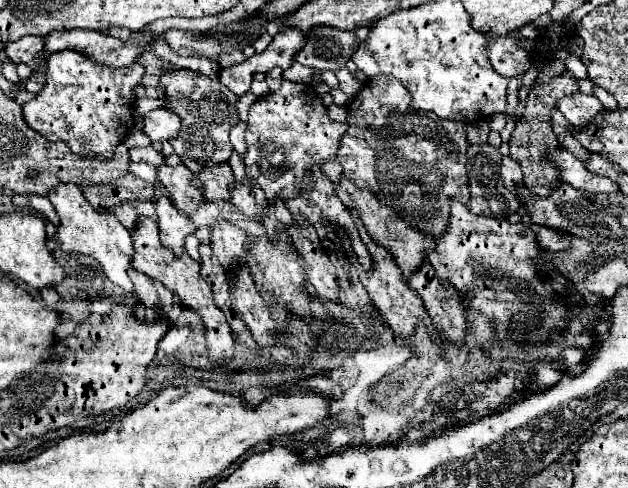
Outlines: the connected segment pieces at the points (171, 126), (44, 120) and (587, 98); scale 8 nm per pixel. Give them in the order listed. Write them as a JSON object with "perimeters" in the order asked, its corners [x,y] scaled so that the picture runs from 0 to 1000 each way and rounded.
{"perimeters":[[[[245,223],[229,236],[229,273],[239,289],[264,289],[283,281],[287,240],[268,223]]],[[[105,100],[76,113],[70,154],[73,170],[67,186],[38,215],[41,252],[76,289],[102,289],[124,318],[172,326],[213,260],[213,178],[223,170],[229,137],[210,129],[207,137],[172,141],[118,100]]],[[[920,186],[917,195],[901,195],[898,203],[892,203],[889,223],[911,256],[920,260],[943,252],[946,236],[959,227],[959,211],[946,195],[930,195]]]]}

